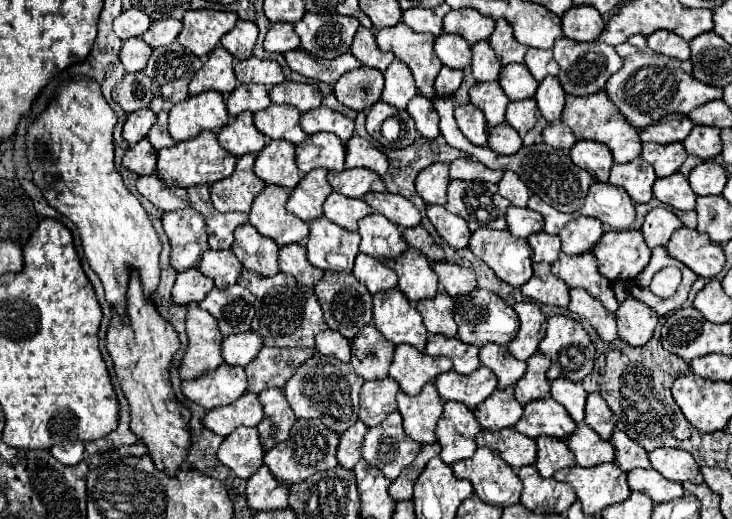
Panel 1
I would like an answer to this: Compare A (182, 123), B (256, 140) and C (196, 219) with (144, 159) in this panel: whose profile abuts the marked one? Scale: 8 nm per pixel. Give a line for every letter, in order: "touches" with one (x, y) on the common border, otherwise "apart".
A: apart
B: apart
C: apart

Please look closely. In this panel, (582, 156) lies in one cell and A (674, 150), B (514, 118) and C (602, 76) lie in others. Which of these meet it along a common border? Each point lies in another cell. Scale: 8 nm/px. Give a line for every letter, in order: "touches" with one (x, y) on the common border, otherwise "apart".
A: apart
B: apart
C: apart

